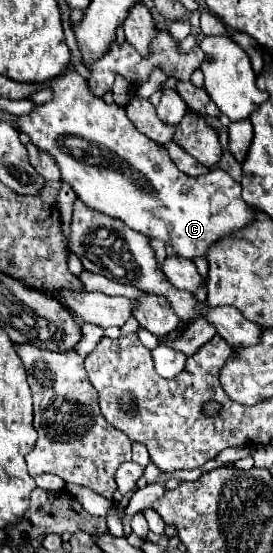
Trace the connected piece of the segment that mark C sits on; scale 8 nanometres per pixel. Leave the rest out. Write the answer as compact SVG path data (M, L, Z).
M70 71L70 75L64 75L52 89L54 89L54 99L52 99L50 103L38 105L32 113L22 115L22 117L18 119L18 131L28 133L30 139L32 139L32 143L34 143L38 149L48 151L50 155L54 155L54 159L56 159L56 163L58 163L58 167L60 167L60 171L62 171L62 179L72 185L72 189L76 191L76 195L78 195L90 209L100 211L100 213L110 215L110 217L118 217L118 219L122 219L128 227L132 227L134 231L140 231L140 233L144 233L144 235L152 237L152 239L160 239L162 243L170 245L170 249L172 249L178 257L184 257L184 259L206 257L208 251L210 251L210 247L216 245L220 239L224 239L226 235L232 235L232 233L236 233L236 231L242 231L244 227L248 227L248 225L254 223L254 219L256 219L256 207L252 207L252 205L248 205L246 201L242 201L240 185L238 185L224 169L214 167L208 175L202 175L202 177L190 177L190 175L182 173L182 171L172 163L172 159L170 159L170 155L168 155L168 151L166 151L164 145L154 143L152 139L148 139L144 133L140 133L140 131L134 127L134 123L132 123L132 121L128 119L128 115L126 115L126 107L118 107L116 103L110 103L110 105L104 103L102 97L98 97L98 95L92 93L92 89L90 89L90 85L86 83L86 79L80 77L80 75L74 73L74 71Z

